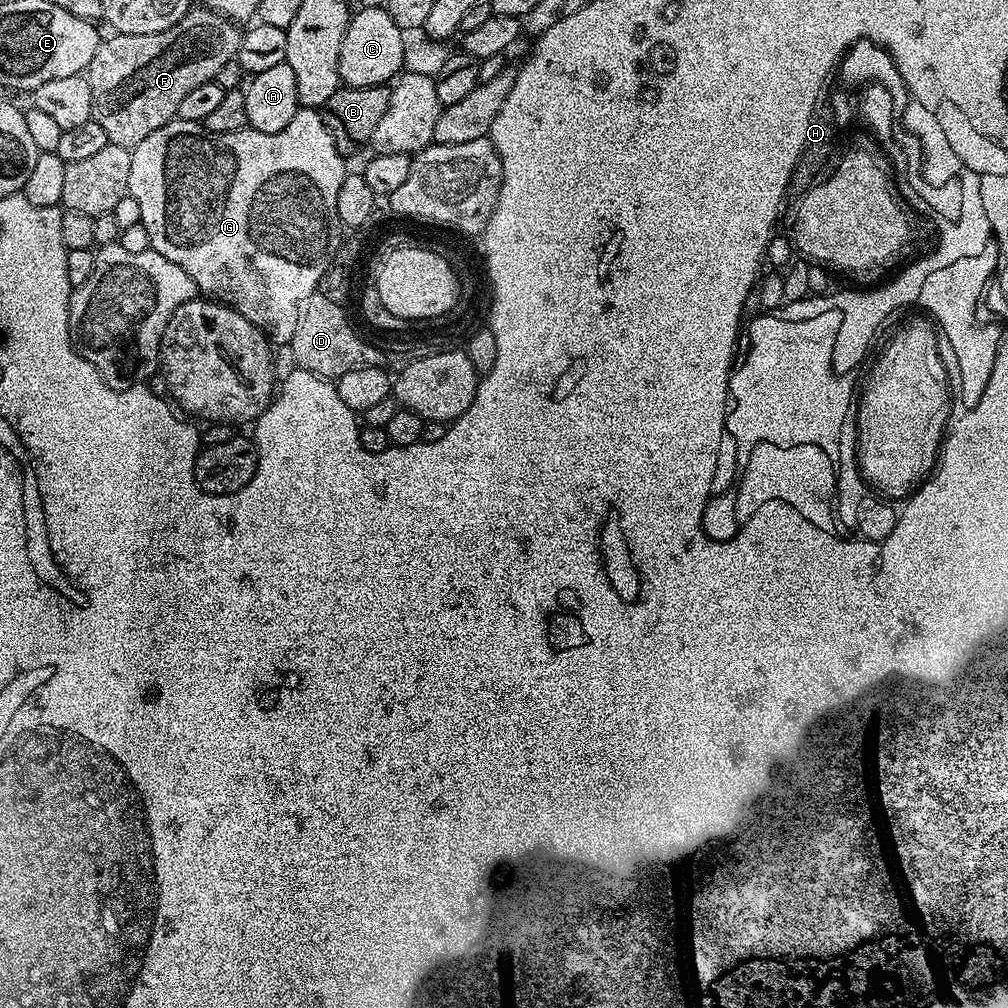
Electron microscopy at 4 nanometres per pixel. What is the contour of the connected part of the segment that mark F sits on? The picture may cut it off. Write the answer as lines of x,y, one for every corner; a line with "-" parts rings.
196,6
187,12
181,20
174,22
174,26
170,26
170,30
158,30
158,34
112,34
109,35
109,40
108,37
101,39
94,58
88,63
86,75
90,86
90,98
92,99
92,119
98,122
98,126
102,126
102,130
106,130
108,143
134,146
138,142
142,142
142,138
154,134
154,130
158,130
169,124
171,120
175,120
176,111
179,104
182,103
182,98
186,98
186,94
190,94
190,90
195,90
197,86
213,83
218,70
225,66
226,62
235,60
241,35
241,29
233,21
227,20
222,14
212,12
206,7

